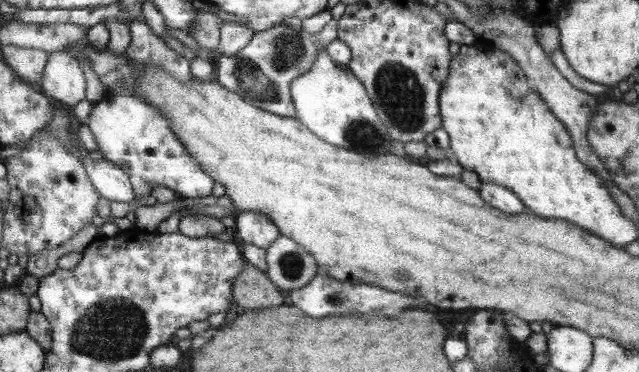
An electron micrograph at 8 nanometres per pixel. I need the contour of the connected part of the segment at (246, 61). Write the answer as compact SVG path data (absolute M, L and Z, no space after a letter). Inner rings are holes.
M335 18L317 34L305 32L299 23L277 23L274 28L255 33L249 44L234 57L219 53L219 59L212 60L214 78L223 88L246 97L247 102L259 105L262 110L277 116L296 118L297 112L290 93L291 81L308 74L316 62L319 48L327 48L334 39L338 39L338 21Z

